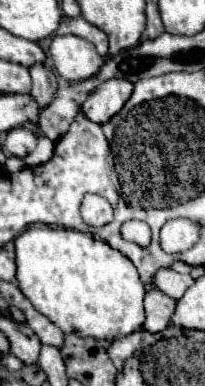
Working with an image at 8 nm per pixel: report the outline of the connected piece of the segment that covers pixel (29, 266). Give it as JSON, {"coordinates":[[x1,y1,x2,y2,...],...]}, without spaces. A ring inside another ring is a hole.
{"coordinates":[[36,223,30,230,16,238,16,280,24,296,34,308,48,316,65,334,72,331,81,337,114,340,128,336,144,324,144,282,138,276,136,266,120,252,108,246,104,240,78,232,78,230]]}

